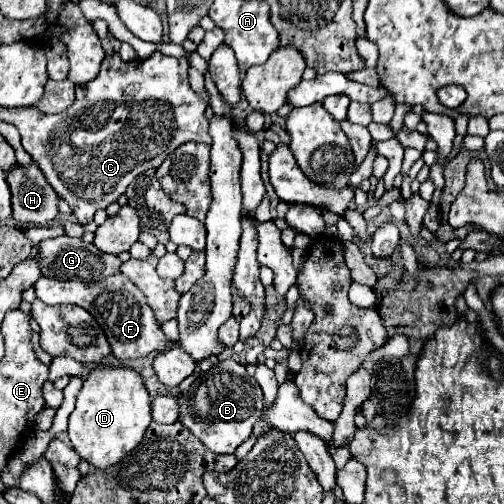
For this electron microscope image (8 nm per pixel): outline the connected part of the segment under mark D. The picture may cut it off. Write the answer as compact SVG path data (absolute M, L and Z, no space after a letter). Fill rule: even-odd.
M98 365L84 381L76 397L76 409L68 421L68 435L82 461L106 469L124 459L142 439L150 425L150 395L142 377L128 367Z

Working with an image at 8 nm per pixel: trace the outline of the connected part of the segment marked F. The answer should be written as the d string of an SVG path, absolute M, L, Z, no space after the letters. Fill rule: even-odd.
M122 273L112 275L106 279L106 287L102 285L86 285L86 283L76 283L76 281L56 281L56 279L46 279L40 277L34 283L36 297L44 301L46 305L58 305L58 303L72 303L80 305L90 315L100 323L100 327L106 331L106 337L110 341L114 357L120 361L126 359L136 359L144 357L152 351L164 351L170 347L170 341L166 339L164 331L154 319L152 309L148 307L142 291Z

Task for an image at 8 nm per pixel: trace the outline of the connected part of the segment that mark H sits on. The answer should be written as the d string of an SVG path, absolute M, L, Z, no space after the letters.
M36 163L8 173L12 191L12 217L24 223L50 223L58 215L56 191L48 185Z

